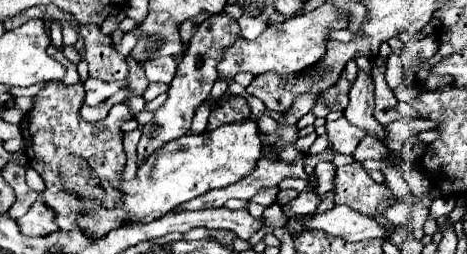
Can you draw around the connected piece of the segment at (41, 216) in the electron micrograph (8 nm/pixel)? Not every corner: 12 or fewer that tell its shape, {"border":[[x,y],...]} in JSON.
{"border":[[41,197],[21,219],[19,231],[45,237],[59,230]]}

